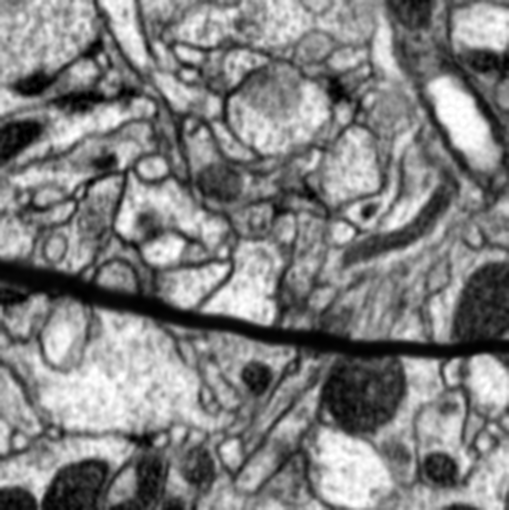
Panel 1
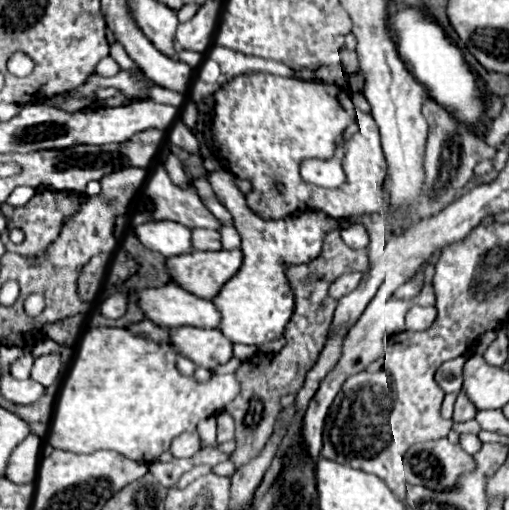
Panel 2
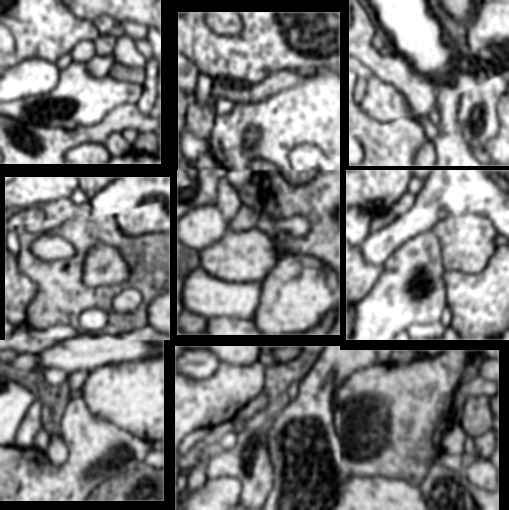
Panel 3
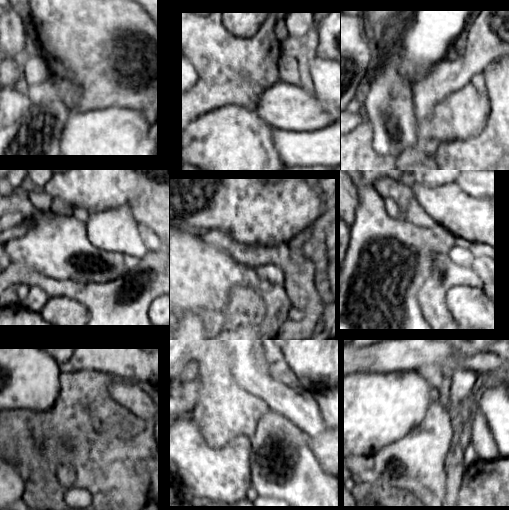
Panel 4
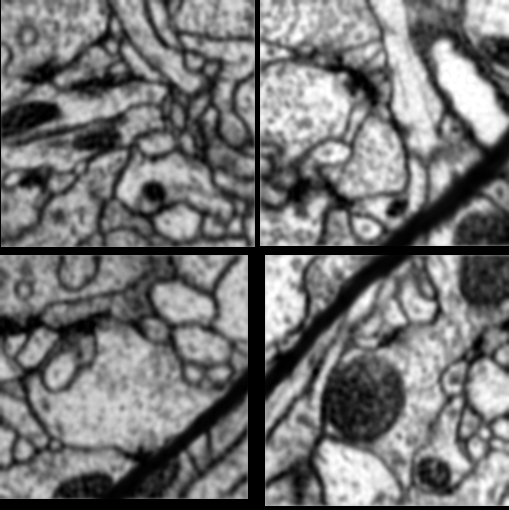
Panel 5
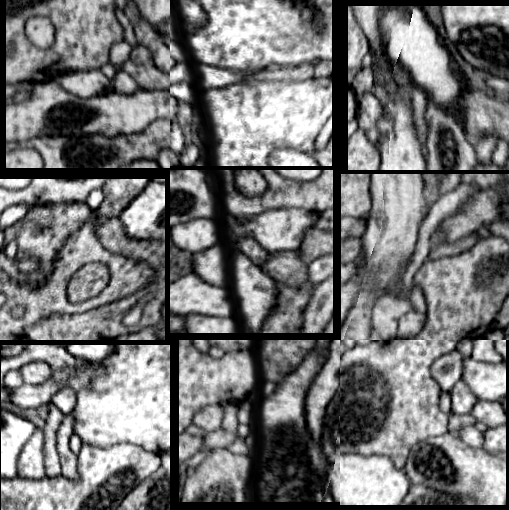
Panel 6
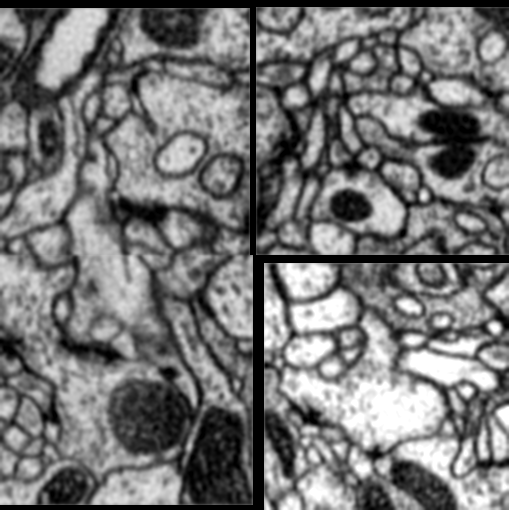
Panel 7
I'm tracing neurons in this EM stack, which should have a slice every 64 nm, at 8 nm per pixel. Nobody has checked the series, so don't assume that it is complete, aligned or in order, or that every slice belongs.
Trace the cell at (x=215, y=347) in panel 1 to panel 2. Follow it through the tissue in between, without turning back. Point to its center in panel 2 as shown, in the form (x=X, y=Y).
(x=264, y=380)

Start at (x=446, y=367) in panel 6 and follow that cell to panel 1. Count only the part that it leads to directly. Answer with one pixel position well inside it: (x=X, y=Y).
(x=451, y=373)

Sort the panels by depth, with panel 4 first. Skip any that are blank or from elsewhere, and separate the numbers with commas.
4, 3, 7, 6, 2, 5, 1

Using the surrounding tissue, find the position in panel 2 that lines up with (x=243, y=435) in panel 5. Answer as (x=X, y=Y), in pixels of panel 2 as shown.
(x=268, y=461)

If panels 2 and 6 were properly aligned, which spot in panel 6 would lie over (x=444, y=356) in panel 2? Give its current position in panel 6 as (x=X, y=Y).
(x=434, y=351)

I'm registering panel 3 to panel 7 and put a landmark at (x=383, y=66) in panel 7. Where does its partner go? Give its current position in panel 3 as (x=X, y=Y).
(x=108, y=55)

